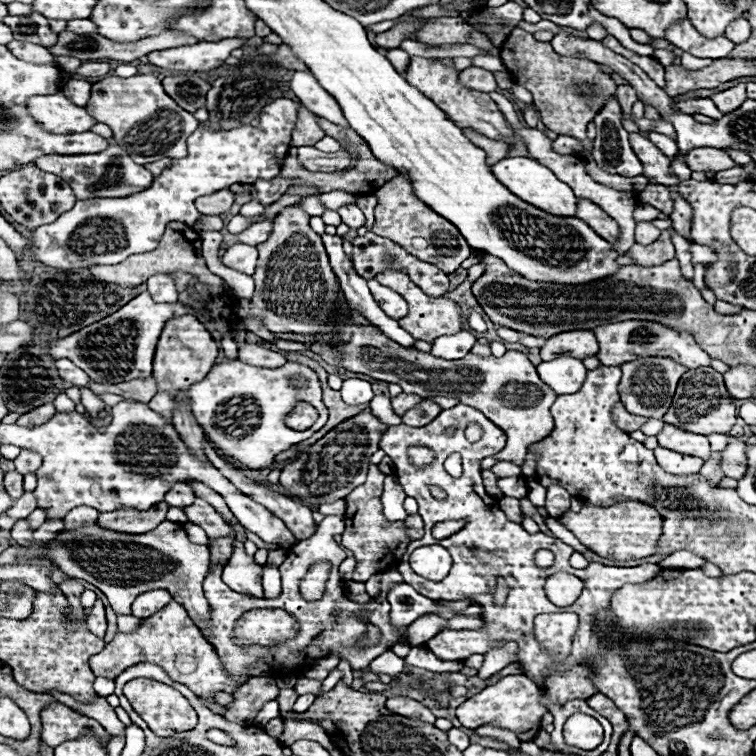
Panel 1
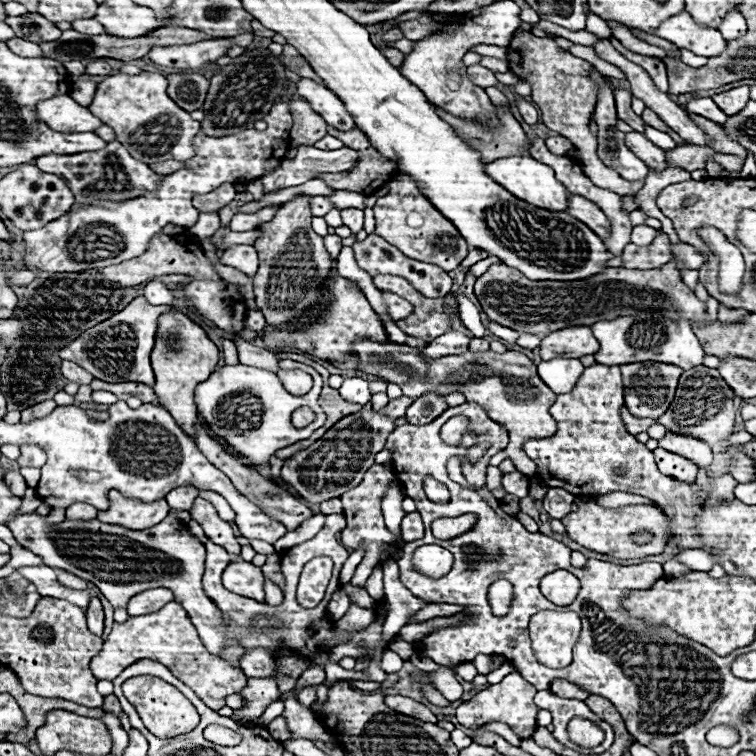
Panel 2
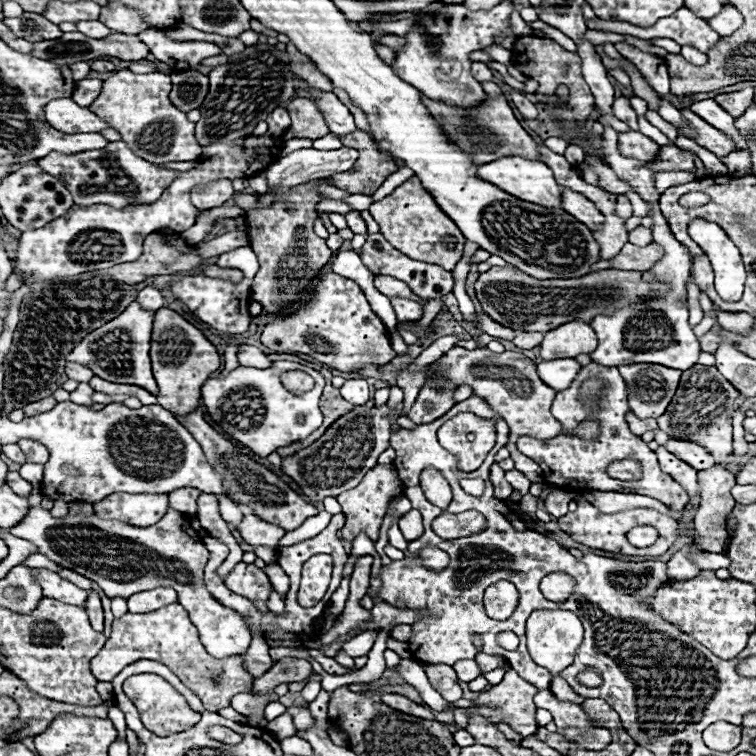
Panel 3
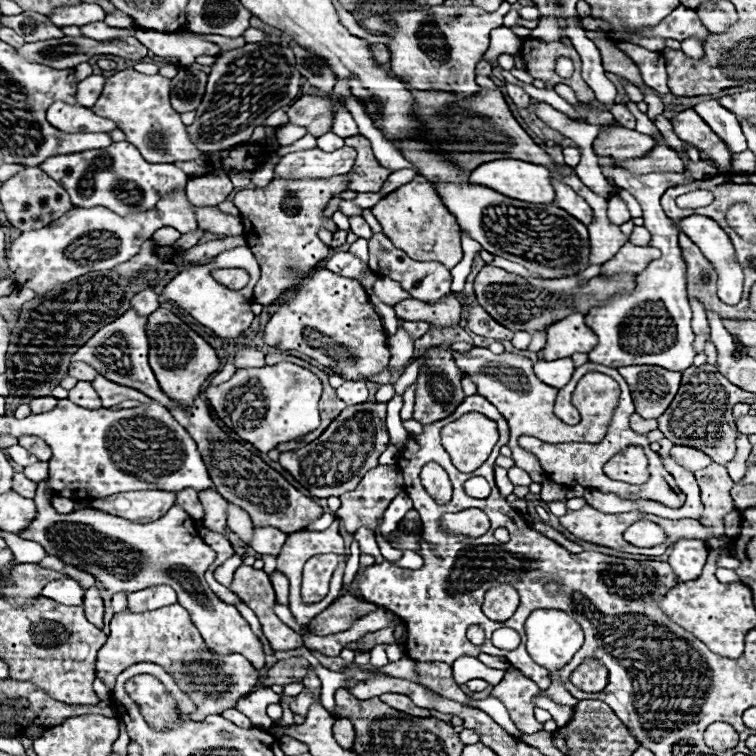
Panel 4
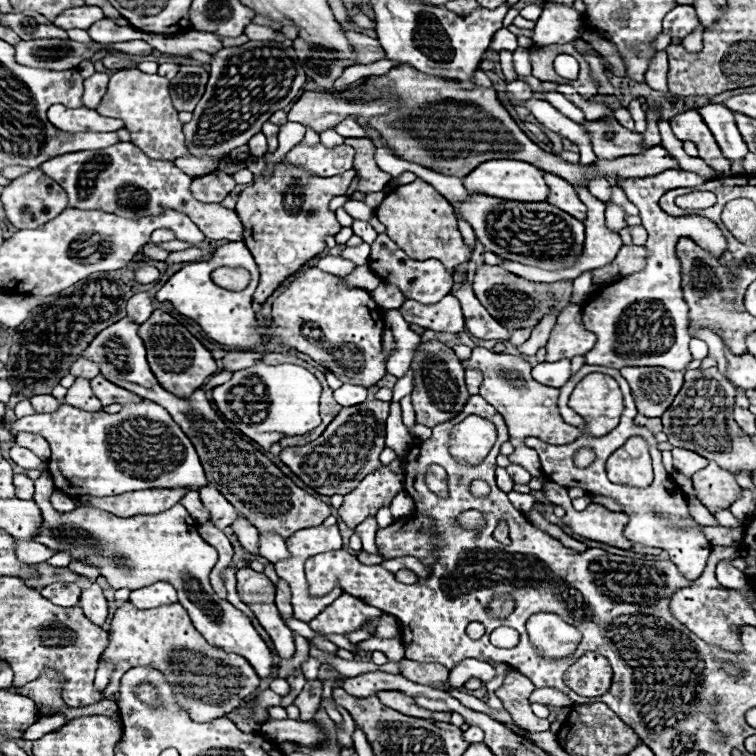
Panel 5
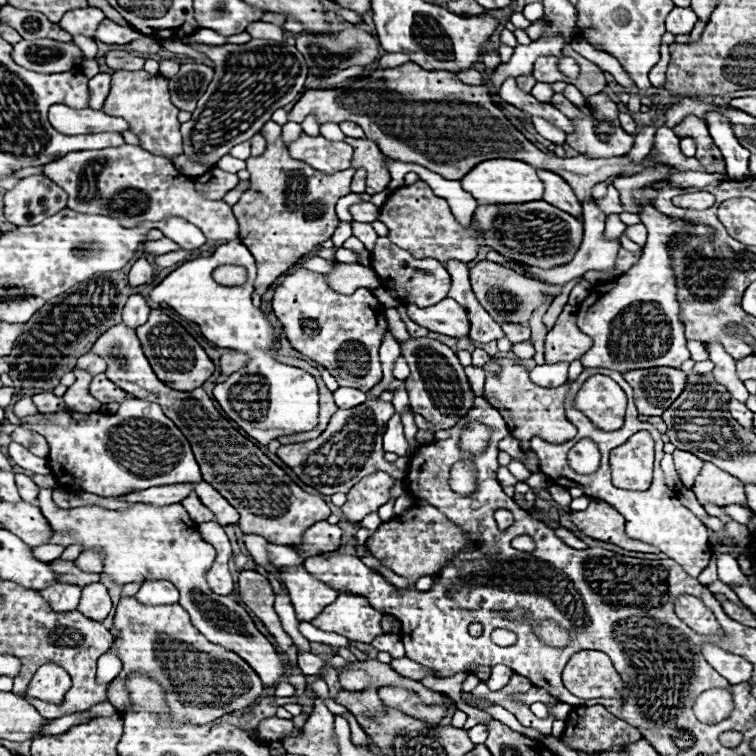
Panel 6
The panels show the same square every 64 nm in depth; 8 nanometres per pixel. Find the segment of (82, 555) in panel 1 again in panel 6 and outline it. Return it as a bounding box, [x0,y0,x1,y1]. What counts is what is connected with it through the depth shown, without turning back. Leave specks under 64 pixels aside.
[38,488,290,686]

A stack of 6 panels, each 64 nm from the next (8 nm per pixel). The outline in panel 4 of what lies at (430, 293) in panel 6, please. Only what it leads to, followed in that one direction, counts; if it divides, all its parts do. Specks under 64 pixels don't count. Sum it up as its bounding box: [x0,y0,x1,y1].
[368,234,452,302]

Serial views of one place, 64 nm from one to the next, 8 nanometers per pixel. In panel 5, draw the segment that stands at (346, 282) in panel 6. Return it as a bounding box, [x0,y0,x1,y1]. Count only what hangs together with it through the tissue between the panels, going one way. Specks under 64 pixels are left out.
[344,266,380,292]

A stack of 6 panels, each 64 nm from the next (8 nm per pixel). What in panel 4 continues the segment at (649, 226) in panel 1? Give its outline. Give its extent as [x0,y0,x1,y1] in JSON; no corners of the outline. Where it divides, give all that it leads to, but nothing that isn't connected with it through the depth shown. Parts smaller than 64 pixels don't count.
[630,226,650,246]

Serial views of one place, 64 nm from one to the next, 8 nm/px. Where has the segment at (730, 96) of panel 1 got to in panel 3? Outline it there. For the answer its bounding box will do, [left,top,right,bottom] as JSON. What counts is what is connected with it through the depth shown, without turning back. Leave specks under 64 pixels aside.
[714,88,754,118]

